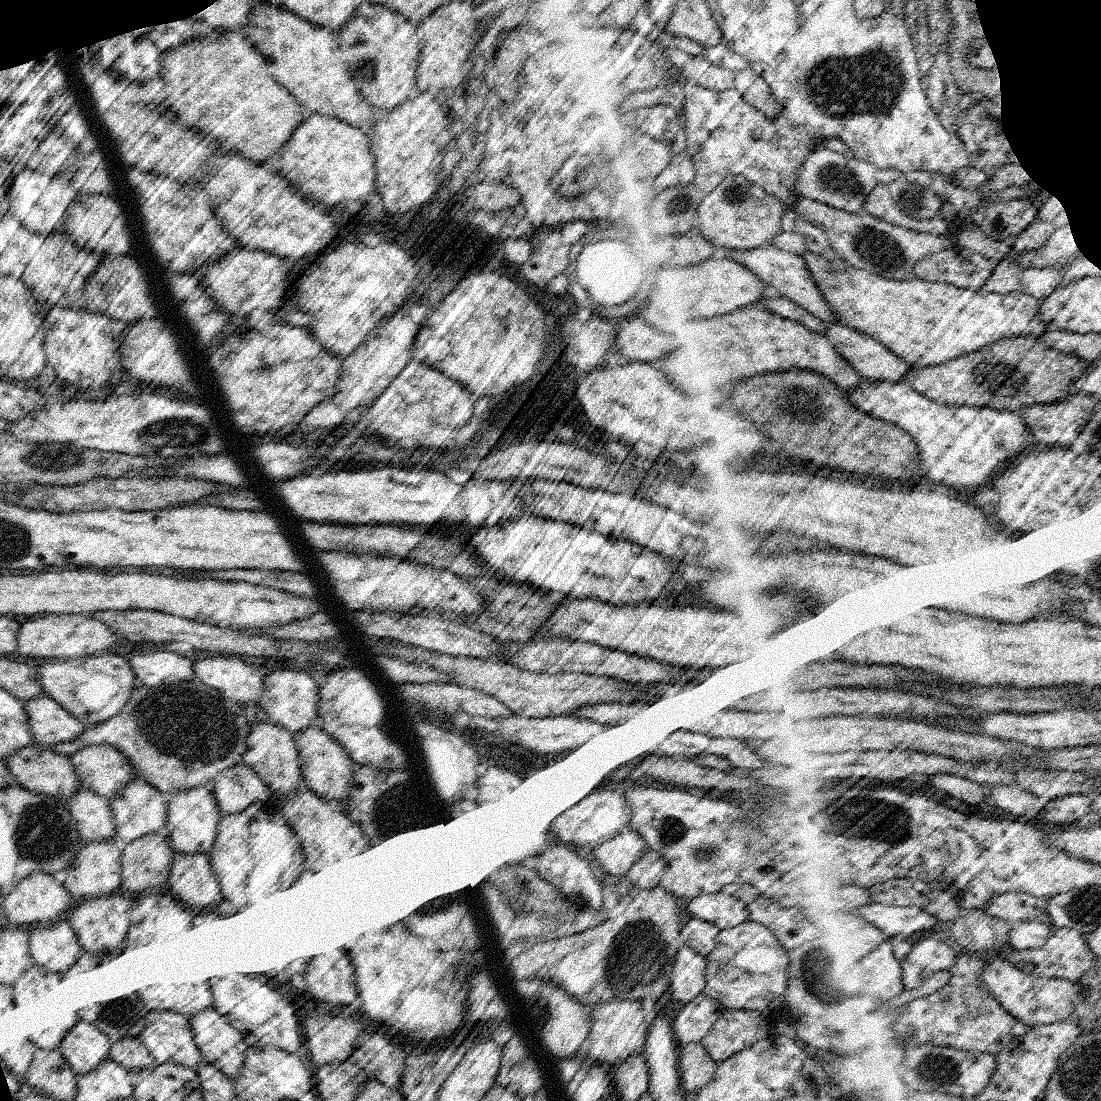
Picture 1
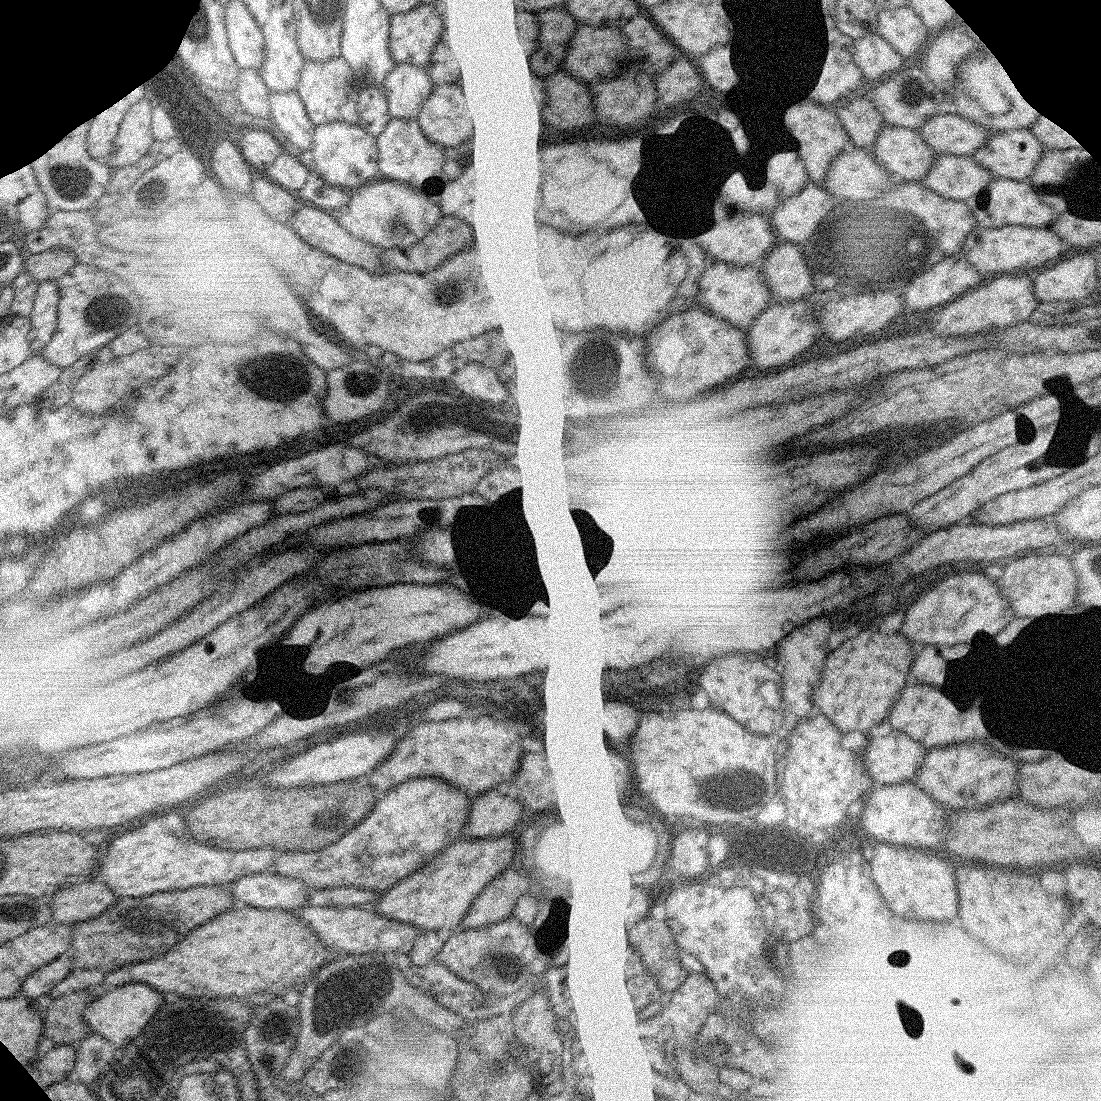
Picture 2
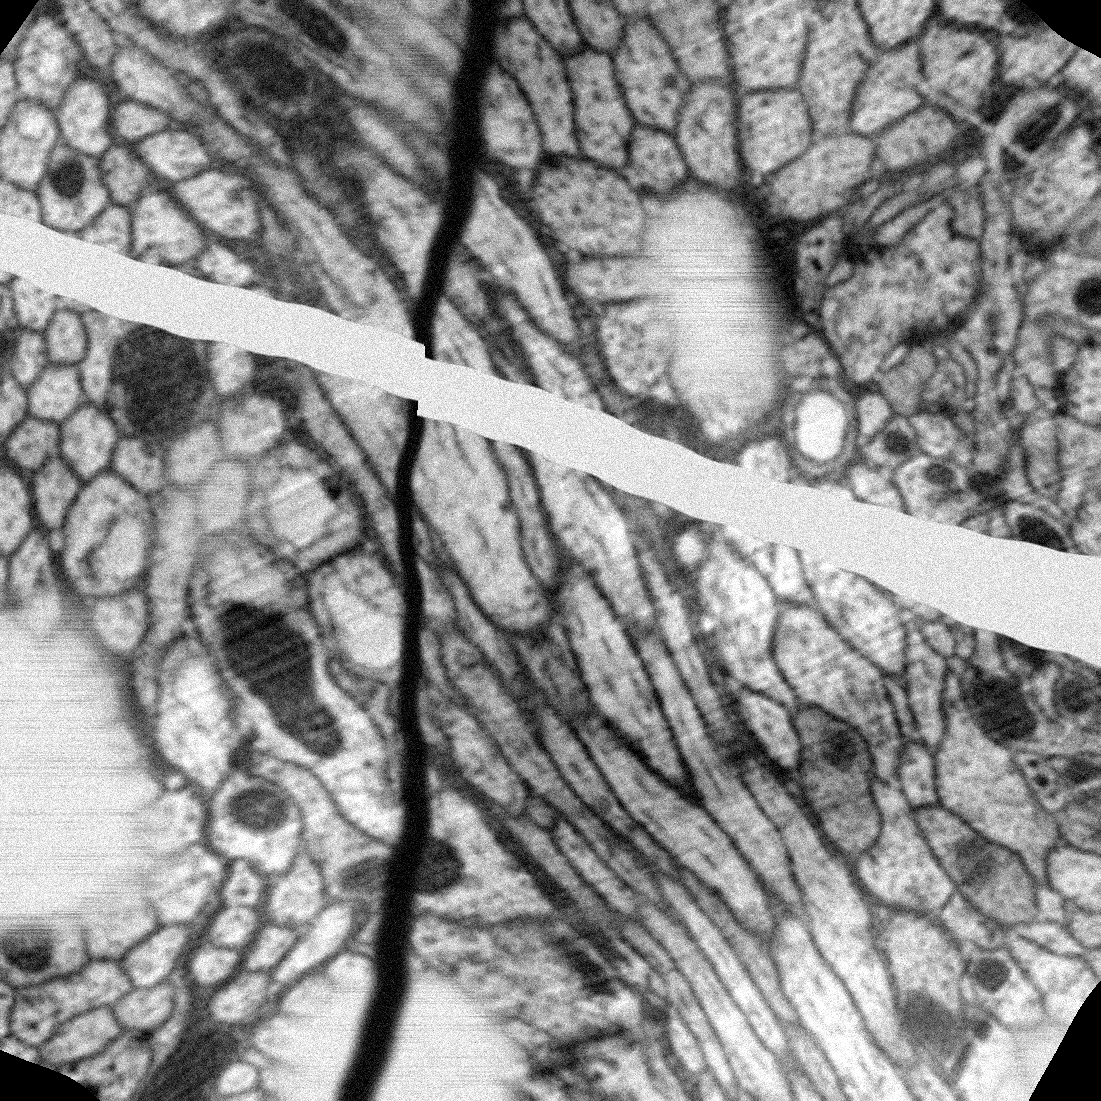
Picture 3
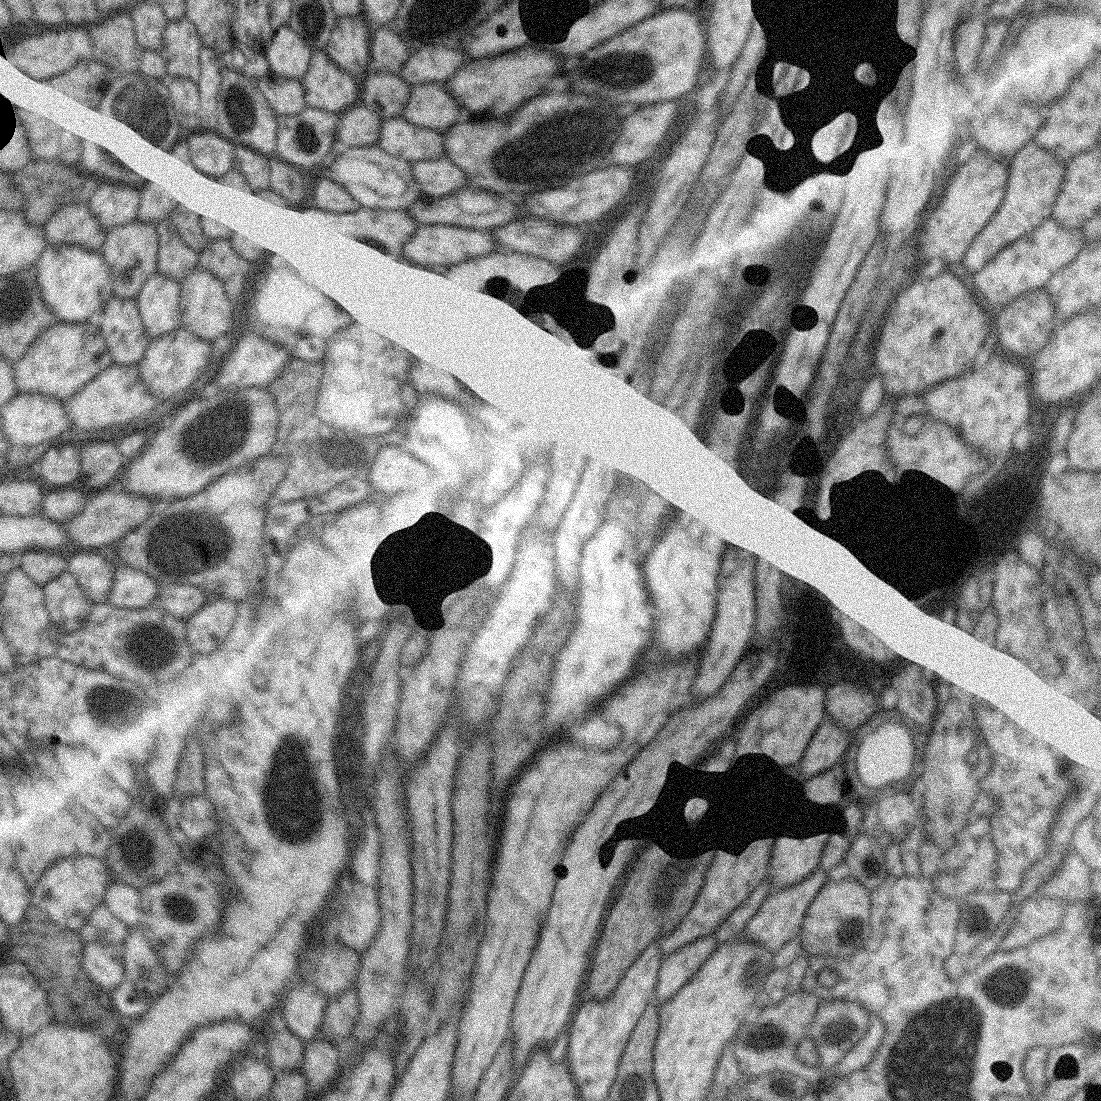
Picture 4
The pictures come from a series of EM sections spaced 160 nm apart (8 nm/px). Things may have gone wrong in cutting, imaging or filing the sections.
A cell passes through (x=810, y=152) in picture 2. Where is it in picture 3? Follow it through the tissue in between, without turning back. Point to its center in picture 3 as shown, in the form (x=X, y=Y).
(x=54, y=489)

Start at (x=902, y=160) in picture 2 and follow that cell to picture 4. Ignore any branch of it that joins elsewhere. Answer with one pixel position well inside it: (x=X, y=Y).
(x=431, y=109)

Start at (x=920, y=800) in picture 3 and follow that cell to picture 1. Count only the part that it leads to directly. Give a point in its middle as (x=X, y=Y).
(x=873, y=360)

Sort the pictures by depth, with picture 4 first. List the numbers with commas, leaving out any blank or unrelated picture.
4, 1, 3, 2

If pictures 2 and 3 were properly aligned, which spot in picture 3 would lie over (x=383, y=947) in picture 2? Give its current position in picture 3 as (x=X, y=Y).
(x=941, y=692)

